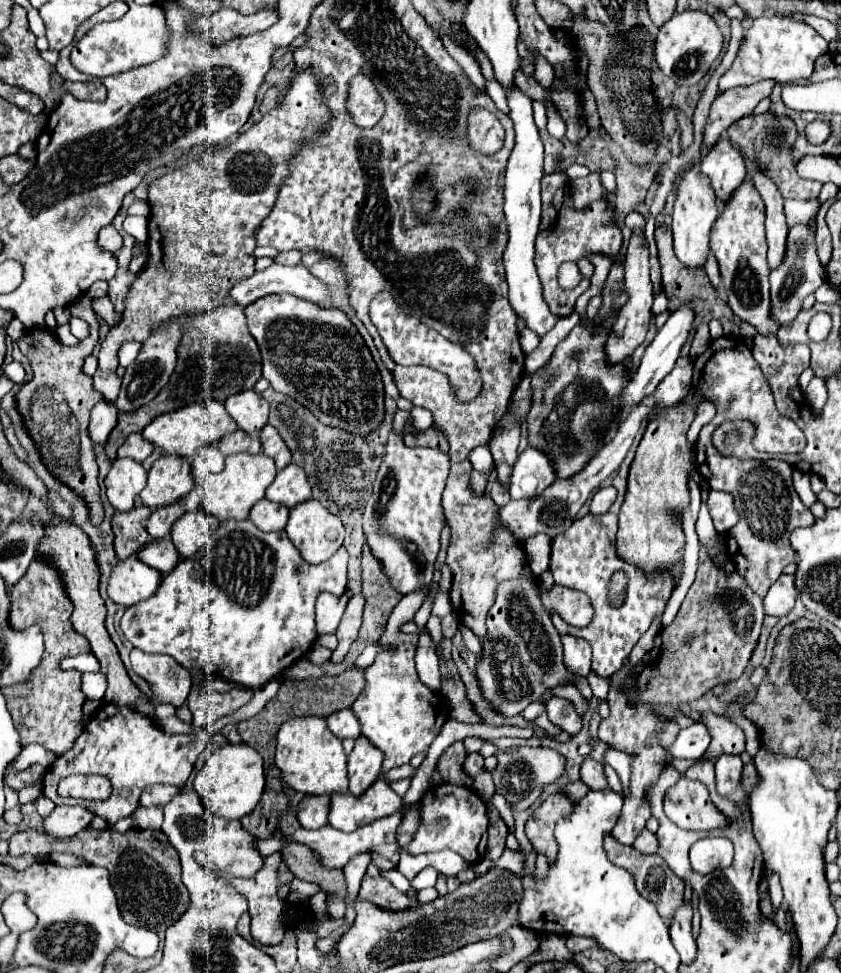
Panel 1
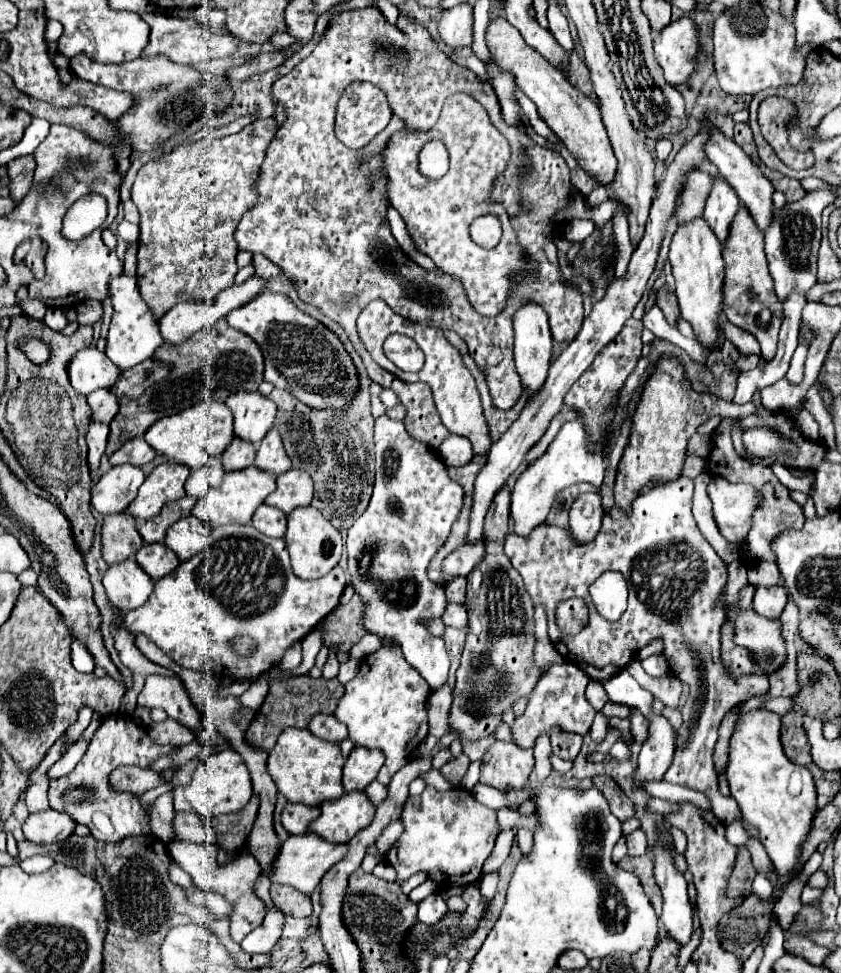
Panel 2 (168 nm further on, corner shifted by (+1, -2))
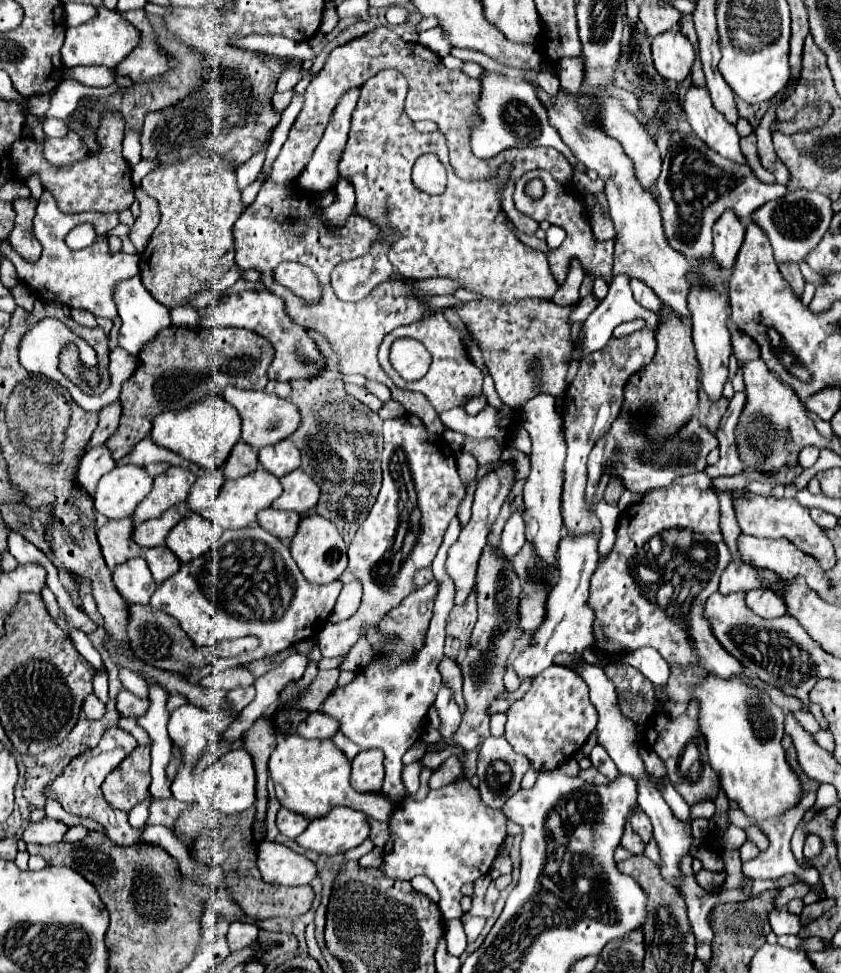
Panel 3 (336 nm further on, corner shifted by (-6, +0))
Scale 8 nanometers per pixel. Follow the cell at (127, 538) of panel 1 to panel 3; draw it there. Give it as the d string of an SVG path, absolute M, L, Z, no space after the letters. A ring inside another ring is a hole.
M132 518L108 520L98 530L98 542L102 546L104 560L110 568L126 562L128 558L136 558L142 554L142 548L136 546L132 538L132 530L134 530Z

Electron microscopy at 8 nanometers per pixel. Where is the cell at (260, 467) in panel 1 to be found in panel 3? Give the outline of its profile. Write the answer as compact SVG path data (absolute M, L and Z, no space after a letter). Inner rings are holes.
M258 468L252 474L246 474L242 478L226 480L214 506L210 506L208 510L202 510L200 516L204 516L206 520L210 520L212 524L218 524L222 528L246 528L256 522L258 510L268 508L280 494L282 494L280 480L274 474L268 474L264 468Z

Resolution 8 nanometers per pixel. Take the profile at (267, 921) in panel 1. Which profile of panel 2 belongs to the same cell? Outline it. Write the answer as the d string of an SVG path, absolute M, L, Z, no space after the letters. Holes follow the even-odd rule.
M171 842L169 844L169 854L177 860L177 864L181 868L185 868L185 864L187 864L185 872L191 874L191 878L195 882L195 890L199 886L199 889L203 888L200 890L218 893L229 900L229 904L231 904L231 914L229 914L231 938L235 942L241 942L251 930L261 926L261 922L265 918L265 904L253 894L253 882L261 874L261 866L257 864L257 860L253 860L251 854L238 854L232 862L222 866L217 862L215 848L207 848L207 846L193 844L193 842L189 842L189 844Z

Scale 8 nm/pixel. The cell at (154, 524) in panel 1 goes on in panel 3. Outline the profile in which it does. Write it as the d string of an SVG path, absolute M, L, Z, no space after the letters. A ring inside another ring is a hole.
M172 506L166 510L160 518L142 522L140 526L134 528L134 540L142 548L154 548L154 546L164 546L168 532L182 520L182 514L178 512L178 506Z

